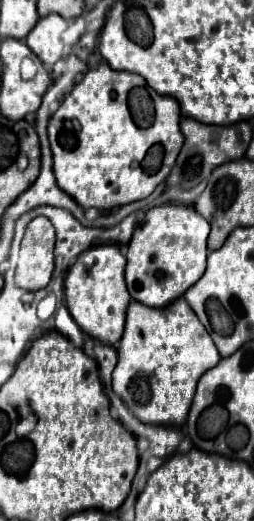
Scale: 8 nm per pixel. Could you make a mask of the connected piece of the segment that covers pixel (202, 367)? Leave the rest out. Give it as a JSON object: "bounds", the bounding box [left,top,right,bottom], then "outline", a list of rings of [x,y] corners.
{"bounds":[113,297,221,427],"outline":[[[181,297],[173,301],[165,309],[151,309],[147,305],[141,305],[139,301],[131,301],[127,309],[127,323],[125,323],[125,333],[119,341],[119,363],[113,371],[113,391],[125,401],[125,407],[141,421],[147,425],[171,425],[171,427],[183,427],[187,421],[189,407],[193,403],[193,395],[197,389],[199,377],[215,367],[221,357],[219,351],[209,337],[207,329],[201,325],[193,309],[189,309],[187,301]]]}

